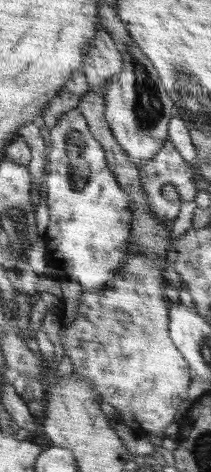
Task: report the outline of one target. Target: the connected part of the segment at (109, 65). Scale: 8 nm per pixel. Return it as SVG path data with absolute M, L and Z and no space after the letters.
M102 25L98 33L94 34L89 48L84 55L83 72L88 79L89 86L94 91L105 92L109 81L120 74L124 66L124 56L116 46L114 37Z

